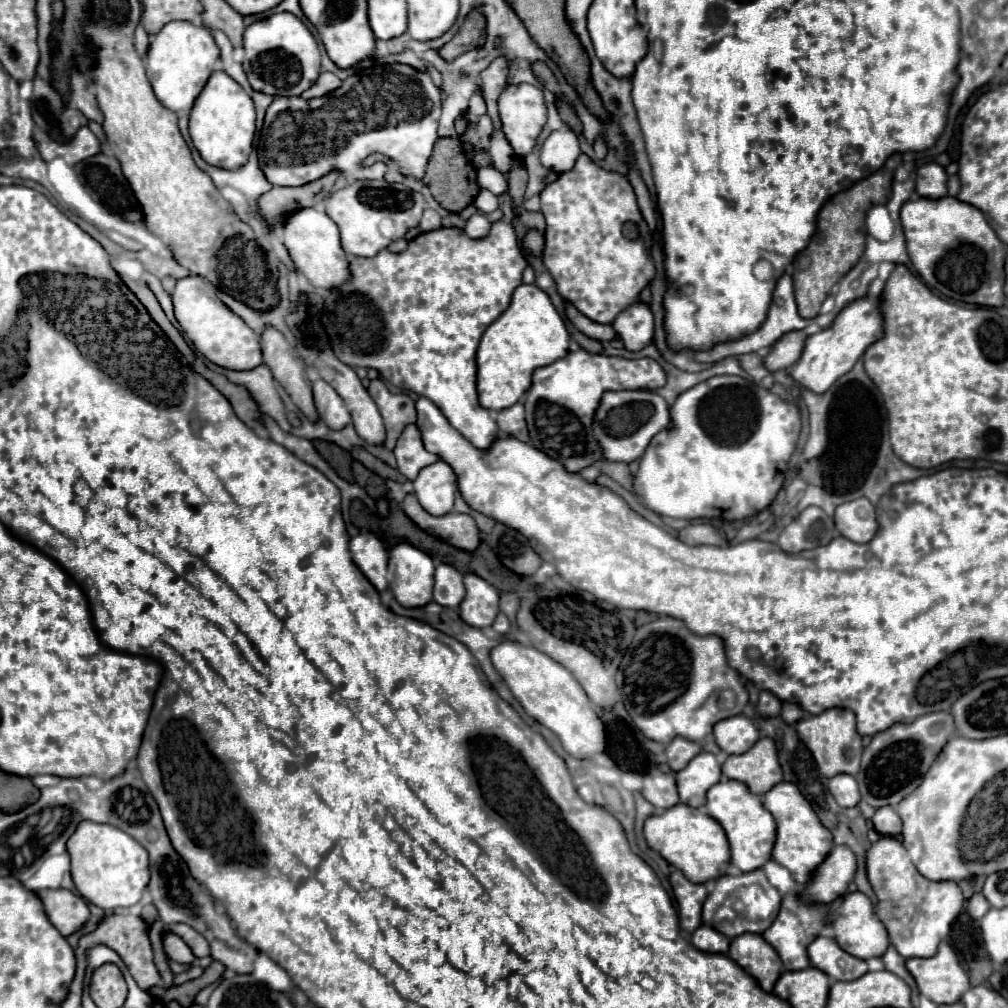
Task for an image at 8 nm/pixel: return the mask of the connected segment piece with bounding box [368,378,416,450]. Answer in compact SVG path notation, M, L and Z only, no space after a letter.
M380 378L370 382L368 392L370 392L372 400L376 402L376 406L384 418L384 426L386 426L384 448L392 450L396 446L396 440L402 434L402 430L408 424L416 422L414 402L406 394L392 394Z

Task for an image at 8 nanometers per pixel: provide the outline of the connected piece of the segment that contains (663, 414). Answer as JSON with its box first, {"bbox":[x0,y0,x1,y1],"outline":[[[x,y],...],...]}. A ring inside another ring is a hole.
{"bbox":[592,390,670,462],"outline":[[[622,390],[604,392],[600,406],[594,414],[592,430],[594,438],[602,448],[602,456],[610,462],[634,462],[638,460],[654,434],[670,428],[670,412],[662,396],[648,390]]]}

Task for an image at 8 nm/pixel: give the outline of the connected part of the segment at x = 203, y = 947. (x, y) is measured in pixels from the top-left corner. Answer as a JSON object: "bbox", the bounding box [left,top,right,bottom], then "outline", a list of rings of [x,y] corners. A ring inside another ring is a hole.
{"bbox":[174,924,210,958],"outline":[[[176,924],[174,932],[188,944],[188,946],[200,946],[200,958],[202,956],[210,956],[210,946],[206,942],[206,938],[202,938],[202,934],[198,934],[194,928],[186,926],[186,924]]]}

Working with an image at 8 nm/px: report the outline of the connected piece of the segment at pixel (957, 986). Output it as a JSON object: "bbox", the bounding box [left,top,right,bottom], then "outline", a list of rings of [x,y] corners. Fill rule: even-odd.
{"bbox":[906,942,970,1004],"outline":[[[946,942],[940,944],[932,958],[910,958],[906,968],[916,978],[920,994],[936,1004],[956,1004],[970,990],[968,972]]]}

